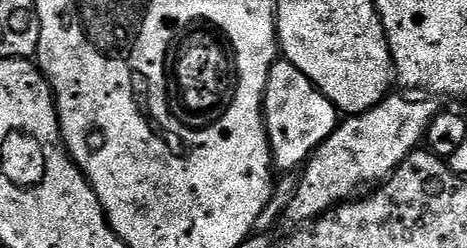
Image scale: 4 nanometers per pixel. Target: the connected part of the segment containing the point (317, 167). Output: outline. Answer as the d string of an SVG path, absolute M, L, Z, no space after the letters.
M386 95L383 101L365 113L346 117L332 136L314 150L286 210L287 222L289 220L295 226L307 224L342 201L350 201L357 188L385 181L407 155L422 145L430 121L443 108L440 99L425 96L423 100L409 100L395 95Z

